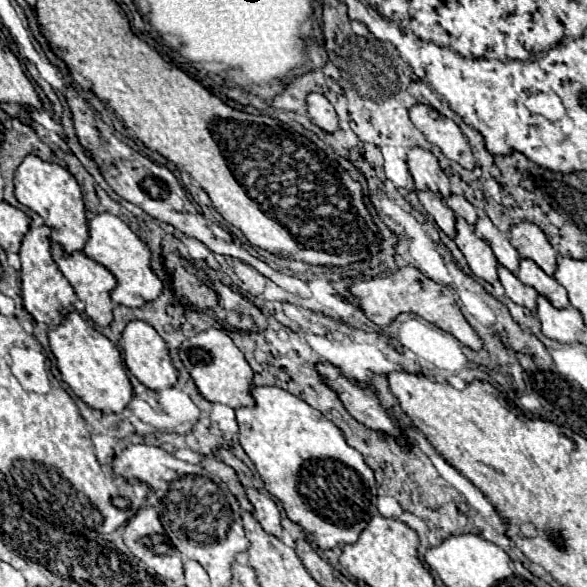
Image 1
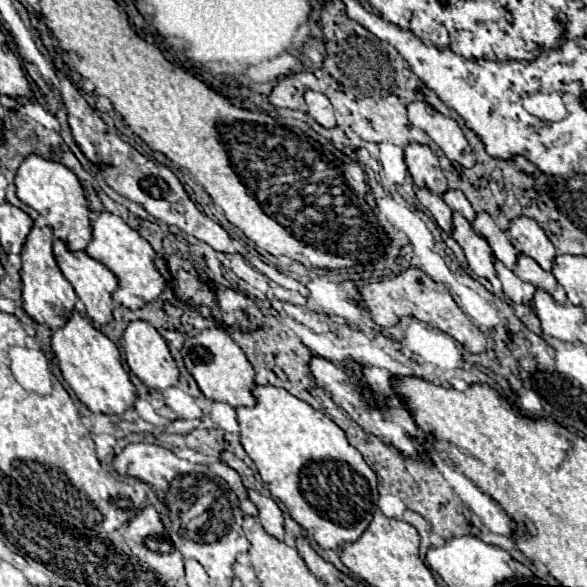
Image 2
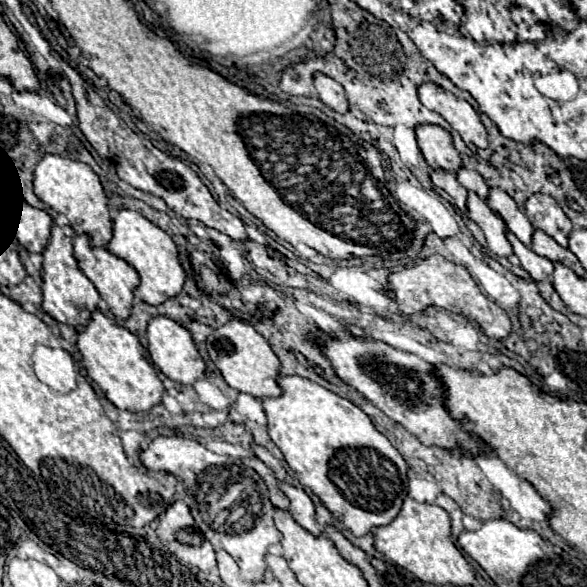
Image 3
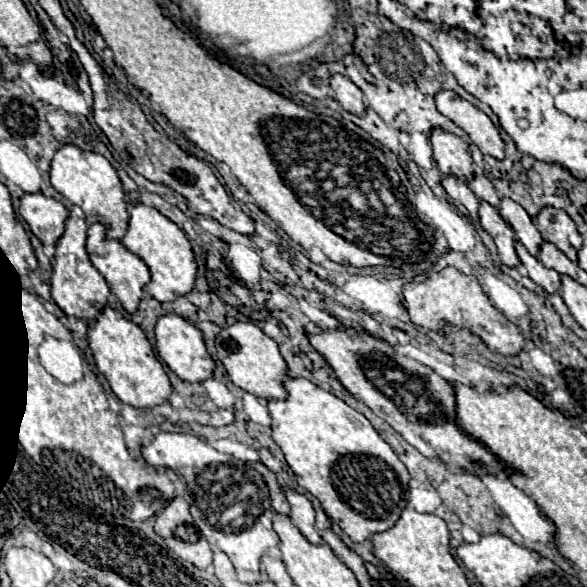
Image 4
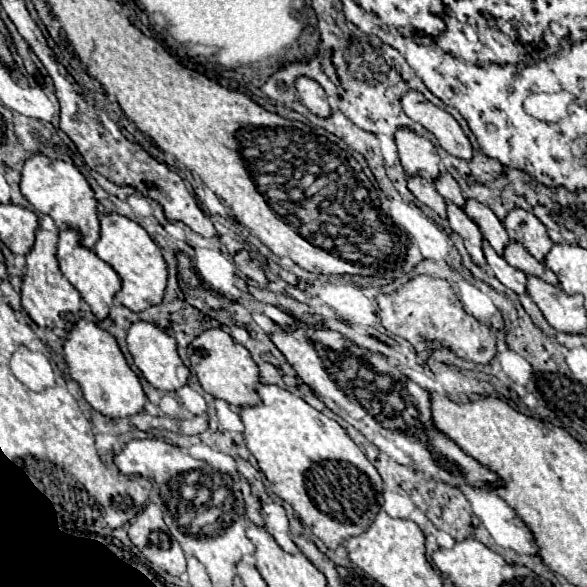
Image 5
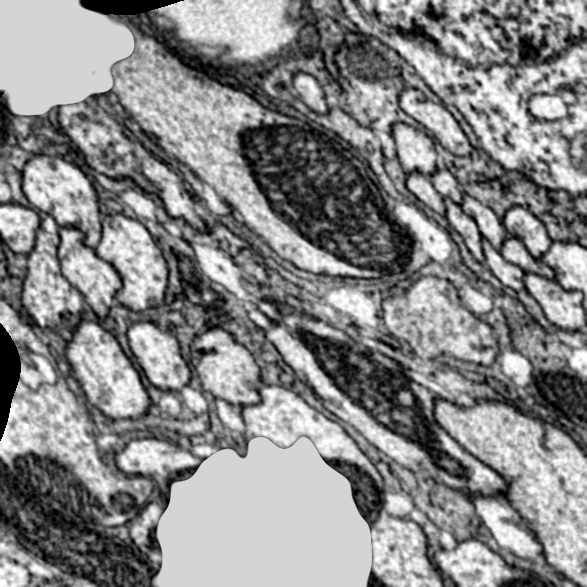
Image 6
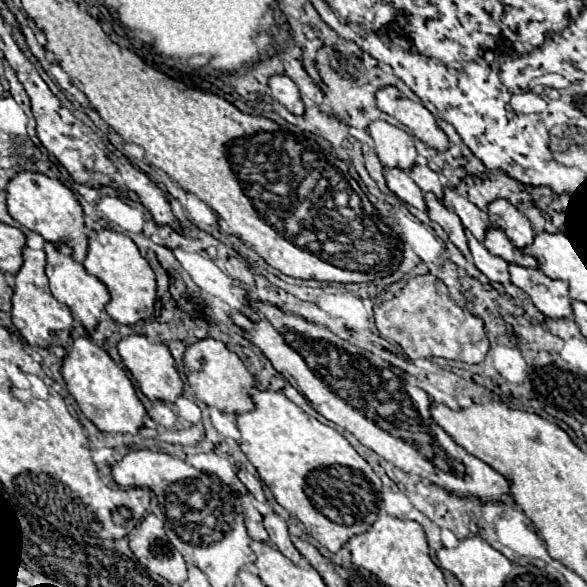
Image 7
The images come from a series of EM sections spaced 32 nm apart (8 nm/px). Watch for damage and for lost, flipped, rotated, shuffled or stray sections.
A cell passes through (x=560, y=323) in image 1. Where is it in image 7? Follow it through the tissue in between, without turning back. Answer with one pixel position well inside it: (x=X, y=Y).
(x=552, y=298)

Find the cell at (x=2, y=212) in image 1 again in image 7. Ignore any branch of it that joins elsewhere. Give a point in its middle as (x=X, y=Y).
(x=4, y=243)

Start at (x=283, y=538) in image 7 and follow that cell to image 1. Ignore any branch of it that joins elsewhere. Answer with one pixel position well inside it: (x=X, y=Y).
(x=266, y=512)

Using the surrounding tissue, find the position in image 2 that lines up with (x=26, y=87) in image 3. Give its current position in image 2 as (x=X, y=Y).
(x=13, y=87)

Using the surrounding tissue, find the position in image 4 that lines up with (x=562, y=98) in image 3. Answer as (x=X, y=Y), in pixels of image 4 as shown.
(x=581, y=115)

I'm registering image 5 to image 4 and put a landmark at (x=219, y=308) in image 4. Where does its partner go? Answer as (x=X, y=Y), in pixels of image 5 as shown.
(x=189, y=316)

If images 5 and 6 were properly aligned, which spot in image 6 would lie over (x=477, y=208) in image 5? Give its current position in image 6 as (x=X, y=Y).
(x=477, y=208)

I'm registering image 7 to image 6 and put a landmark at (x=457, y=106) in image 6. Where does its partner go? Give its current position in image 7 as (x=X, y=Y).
(x=436, y=104)

